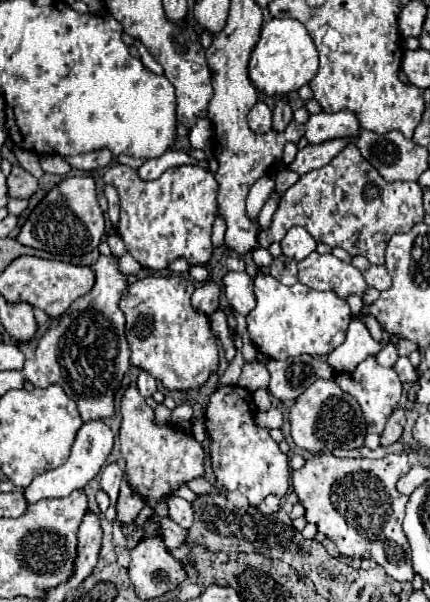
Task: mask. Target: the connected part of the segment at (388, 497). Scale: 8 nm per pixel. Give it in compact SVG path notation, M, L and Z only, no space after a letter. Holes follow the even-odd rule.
M316 454L306 460L300 470L292 472L292 486L300 498L300 504L306 508L306 522L318 526L318 532L330 538L342 556L348 558L370 558L384 566L388 576L398 582L412 582L414 570L410 562L410 544L406 534L402 532L402 518L408 496L396 490L396 482L402 474L410 470L408 454L386 454L380 460L370 458L338 458L334 454ZM384 504L390 504L390 514L384 522Z

